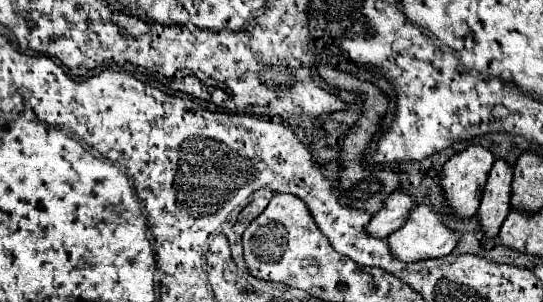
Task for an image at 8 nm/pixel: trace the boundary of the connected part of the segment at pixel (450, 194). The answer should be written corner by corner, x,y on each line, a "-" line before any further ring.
471,145
465,151
453,155
443,165
443,171
441,171
441,189
443,189
443,197
447,201
447,207
451,209
451,213
455,217
467,219
467,217
473,217
477,213
479,201
481,201
481,195
483,195
483,187
485,187
485,181
489,177
489,171
491,171
493,163
495,163
495,159
493,159
493,155
485,147

